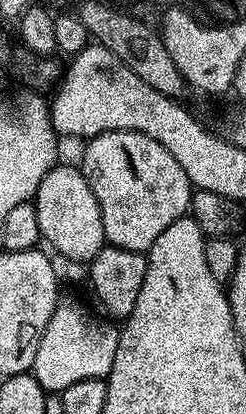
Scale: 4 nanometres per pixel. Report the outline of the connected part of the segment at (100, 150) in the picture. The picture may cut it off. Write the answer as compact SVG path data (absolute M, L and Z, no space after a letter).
M135 130L97 134L85 146L80 169L100 204L109 245L149 251L168 224L187 217L192 187L188 176L184 176L184 168L172 160L168 148Z

